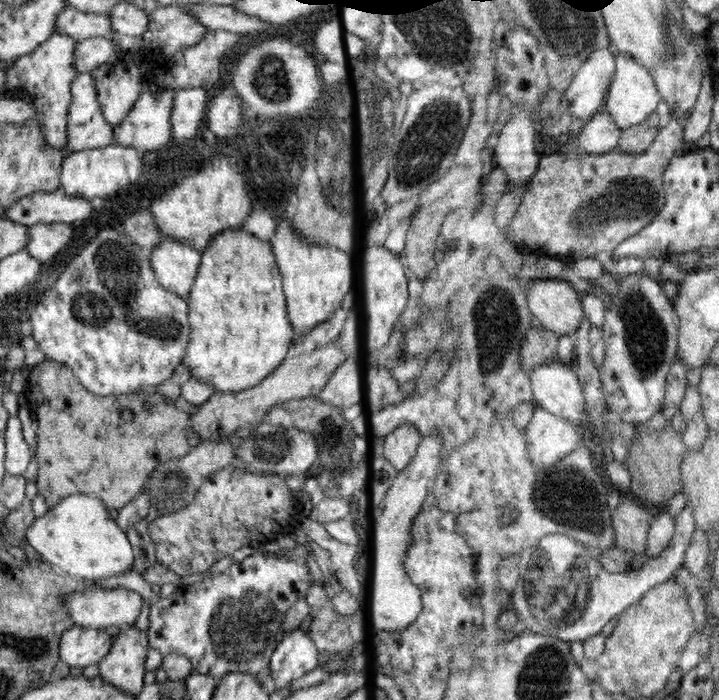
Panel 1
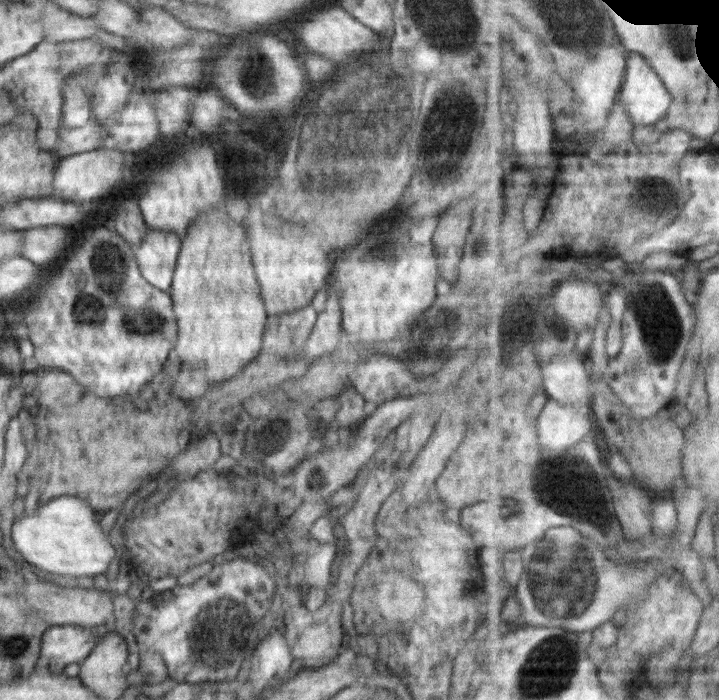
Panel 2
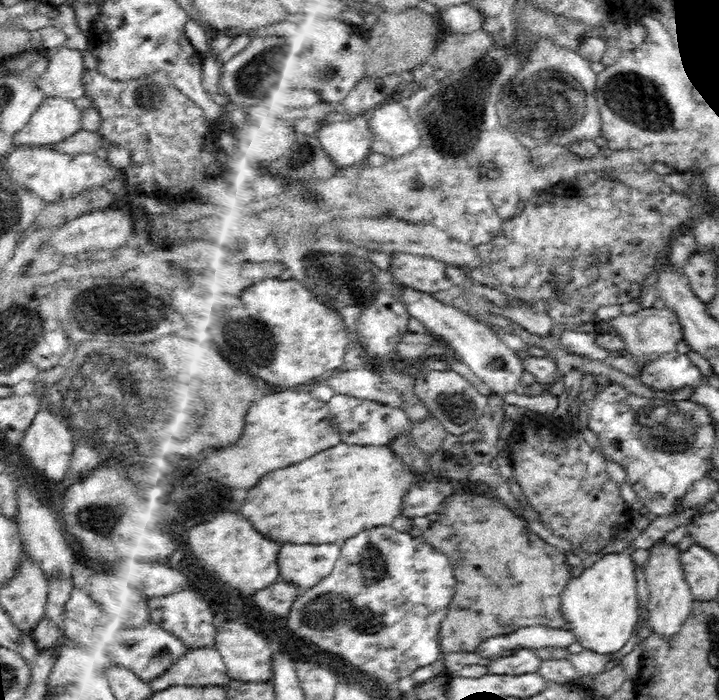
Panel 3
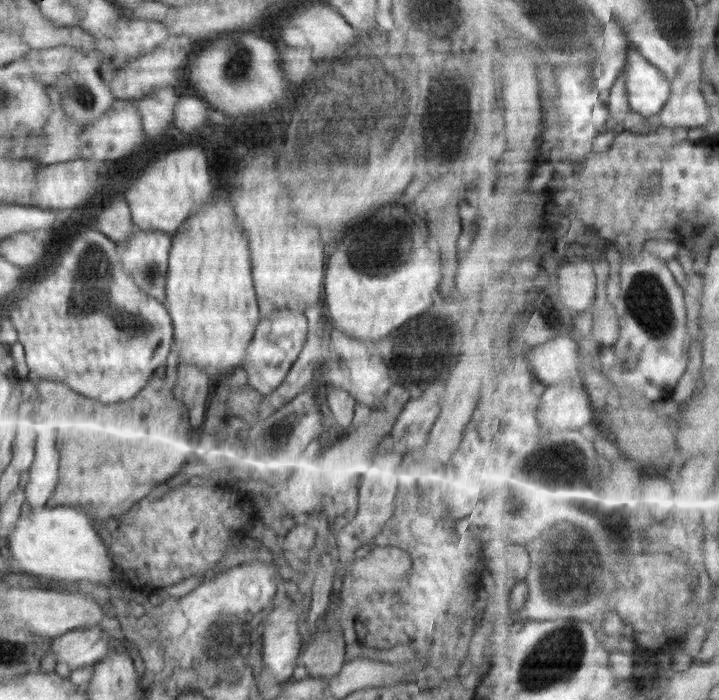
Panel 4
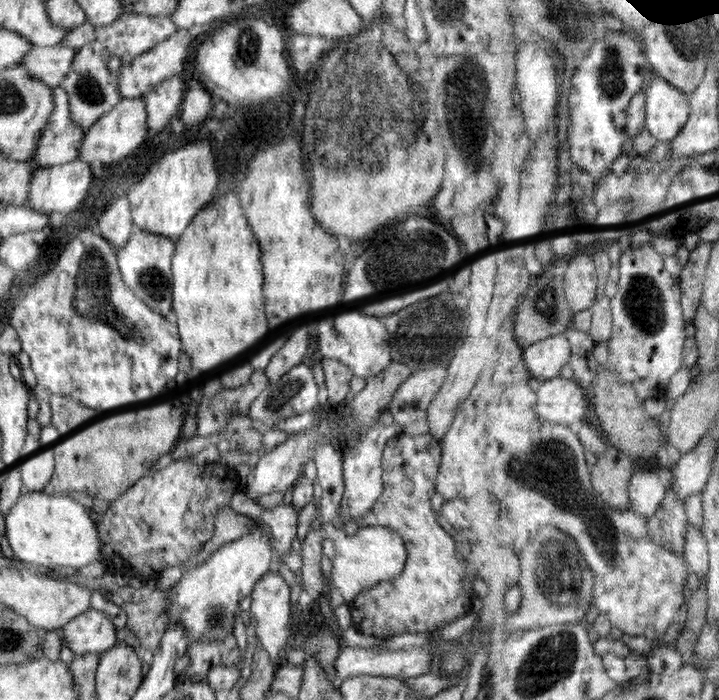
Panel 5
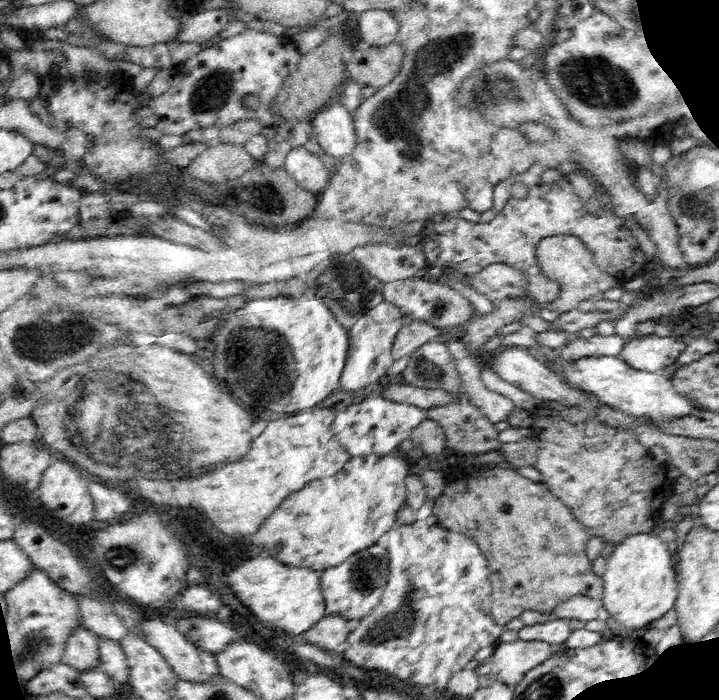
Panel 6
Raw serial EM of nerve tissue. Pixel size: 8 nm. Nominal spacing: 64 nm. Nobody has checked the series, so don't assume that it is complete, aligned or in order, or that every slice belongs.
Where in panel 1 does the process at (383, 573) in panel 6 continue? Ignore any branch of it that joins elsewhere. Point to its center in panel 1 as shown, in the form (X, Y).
(174, 262)

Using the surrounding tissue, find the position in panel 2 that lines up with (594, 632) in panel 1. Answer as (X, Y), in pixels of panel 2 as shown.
(602, 623)

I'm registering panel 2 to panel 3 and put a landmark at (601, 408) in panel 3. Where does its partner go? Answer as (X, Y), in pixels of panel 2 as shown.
(252, 573)

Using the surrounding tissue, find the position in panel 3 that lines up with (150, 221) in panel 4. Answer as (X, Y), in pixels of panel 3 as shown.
(266, 569)

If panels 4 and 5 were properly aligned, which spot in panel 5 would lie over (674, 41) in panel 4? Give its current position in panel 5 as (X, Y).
(692, 62)

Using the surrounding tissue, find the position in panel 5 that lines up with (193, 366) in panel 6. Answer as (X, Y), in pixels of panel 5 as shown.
(422, 194)

